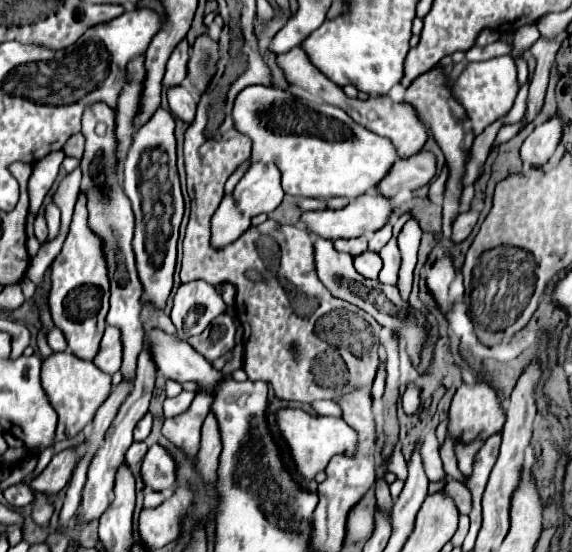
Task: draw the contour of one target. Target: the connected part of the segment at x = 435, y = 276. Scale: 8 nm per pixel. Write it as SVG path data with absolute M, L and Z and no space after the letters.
M447 254L443 258L439 258L427 274L427 286L429 286L431 294L435 296L435 300L439 302L443 312L447 308L447 290L449 290L449 284L453 282L453 278L455 278L455 270L453 270L453 262Z

